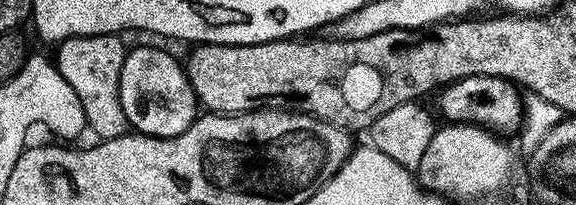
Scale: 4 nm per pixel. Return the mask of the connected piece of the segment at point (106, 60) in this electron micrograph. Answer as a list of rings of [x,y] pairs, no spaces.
[[[119,34],[82,35],[79,39],[63,39],[55,48],[54,67],[65,79],[67,90],[78,93],[82,109],[88,118],[88,127],[101,140],[117,139],[129,130],[128,118],[120,104],[120,78],[126,46]]]

